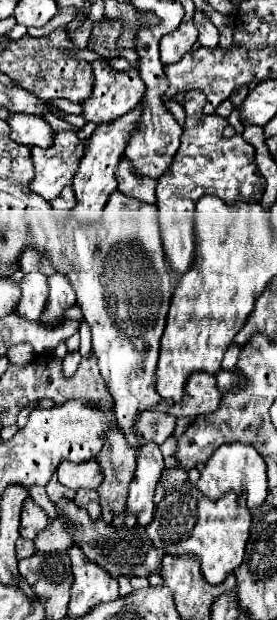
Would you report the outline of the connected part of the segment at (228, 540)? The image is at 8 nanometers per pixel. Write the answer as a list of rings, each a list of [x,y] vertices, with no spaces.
[[[186,486],[186,494],[172,492],[156,506],[154,520],[148,524],[146,532],[154,546],[162,548],[166,554],[198,556],[204,578],[210,584],[222,584],[226,576],[242,564],[250,522],[252,514],[238,494],[230,492],[220,500],[208,500],[196,486]]]

